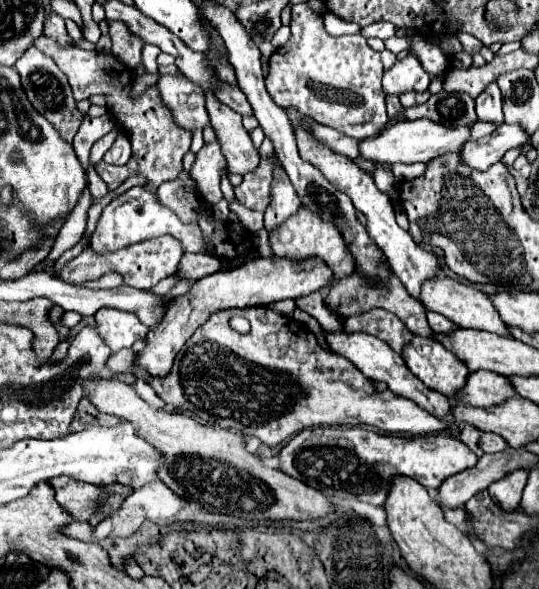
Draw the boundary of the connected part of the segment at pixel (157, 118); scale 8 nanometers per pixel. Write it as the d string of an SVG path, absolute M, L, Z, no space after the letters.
M41 35L35 41L35 47L41 49L45 55L53 57L57 67L69 77L69 85L71 85L73 97L77 101L89 99L89 95L95 95L95 93L105 95L109 115L113 115L115 123L127 133L127 137L133 145L133 155L129 159L129 163L123 167L113 167L105 161L95 165L97 175L107 183L109 191L117 189L131 175L145 175L149 179L149 183L145 187L149 191L157 191L161 183L175 179L183 171L181 159L189 151L193 135L189 133L189 129L181 129L173 121L173 115L169 113L169 107L163 105L161 95L157 93L155 85L149 87L145 93L133 97L131 87L133 87L135 73L127 65L121 65L121 61L115 55L111 55L111 53L107 55L101 51L85 51L73 43L67 47L55 45L55 41L45 35Z

